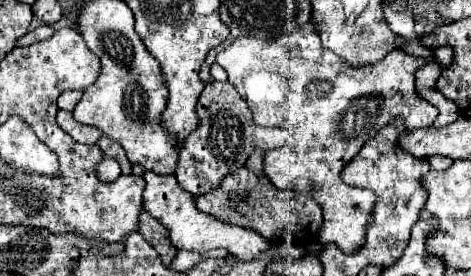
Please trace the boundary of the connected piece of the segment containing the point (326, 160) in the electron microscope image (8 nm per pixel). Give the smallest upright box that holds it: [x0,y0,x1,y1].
[216,22,438,254]

